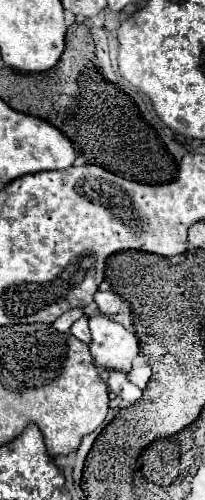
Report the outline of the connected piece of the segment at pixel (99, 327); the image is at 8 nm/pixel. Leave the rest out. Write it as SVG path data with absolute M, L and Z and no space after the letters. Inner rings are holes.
M108 316L88 318L92 340L88 344L94 364L116 372L130 372L132 362L138 356L138 340L122 324Z

